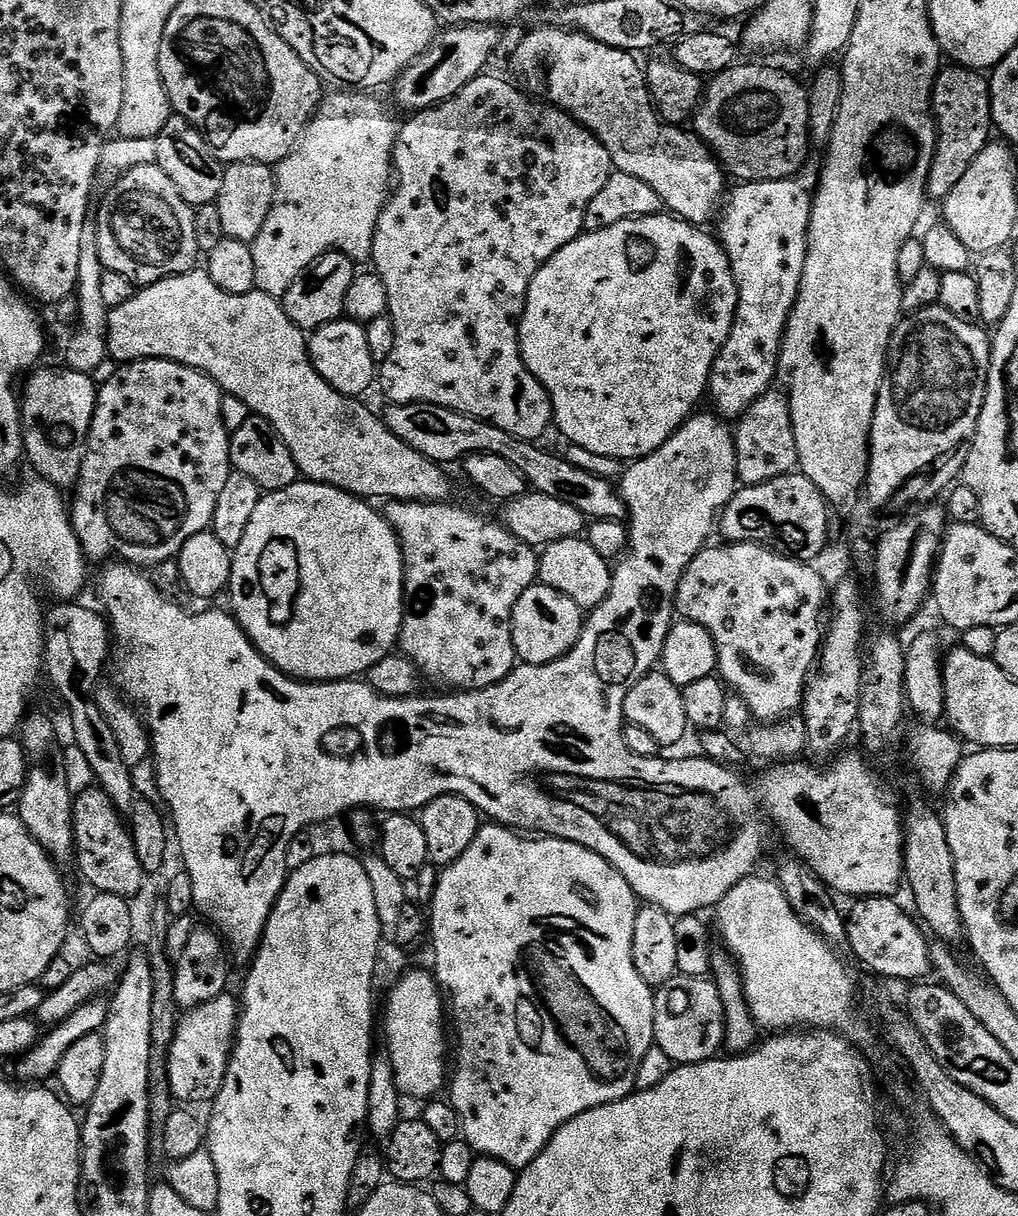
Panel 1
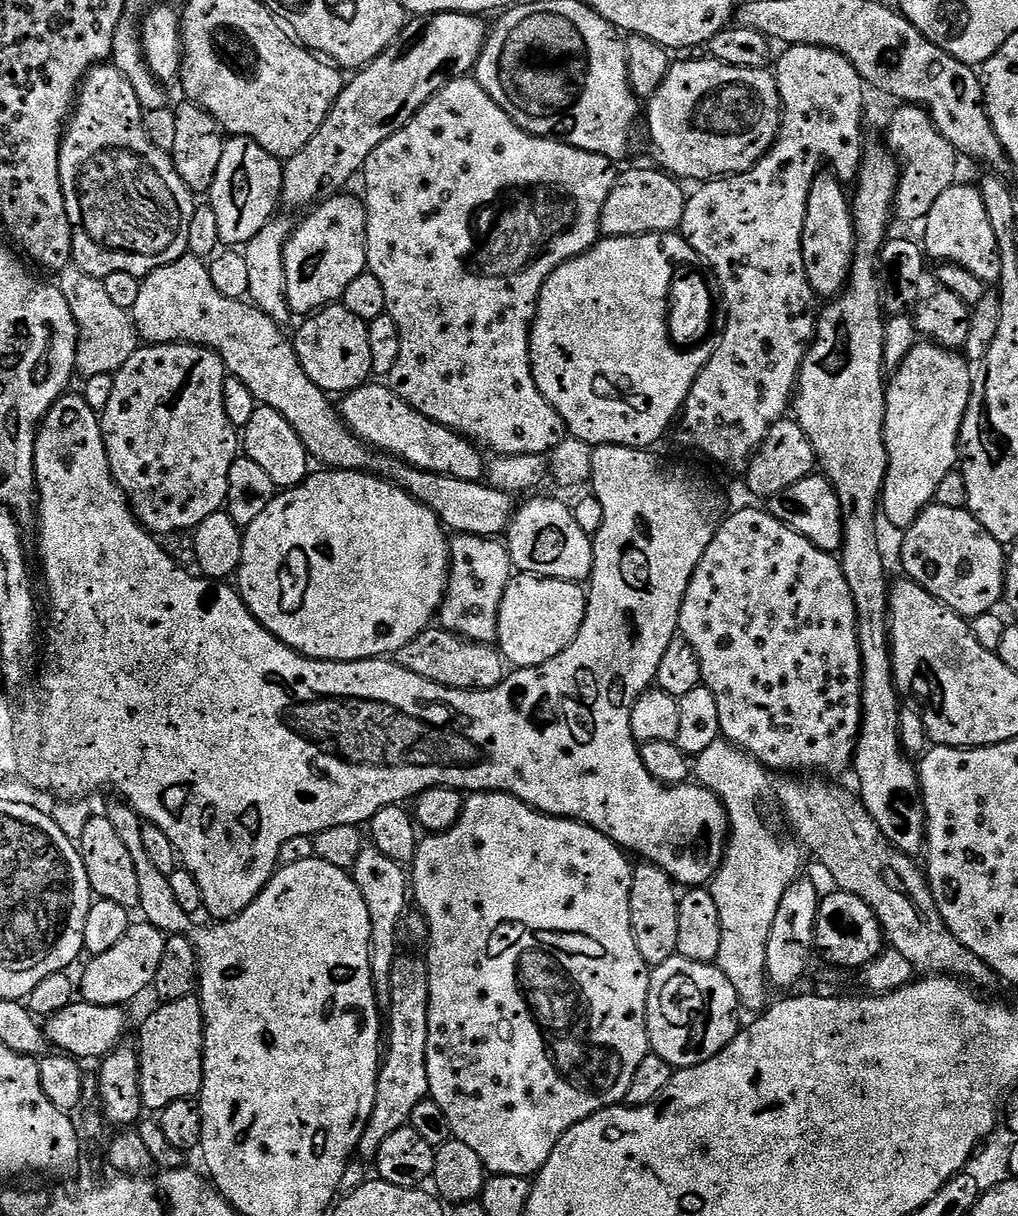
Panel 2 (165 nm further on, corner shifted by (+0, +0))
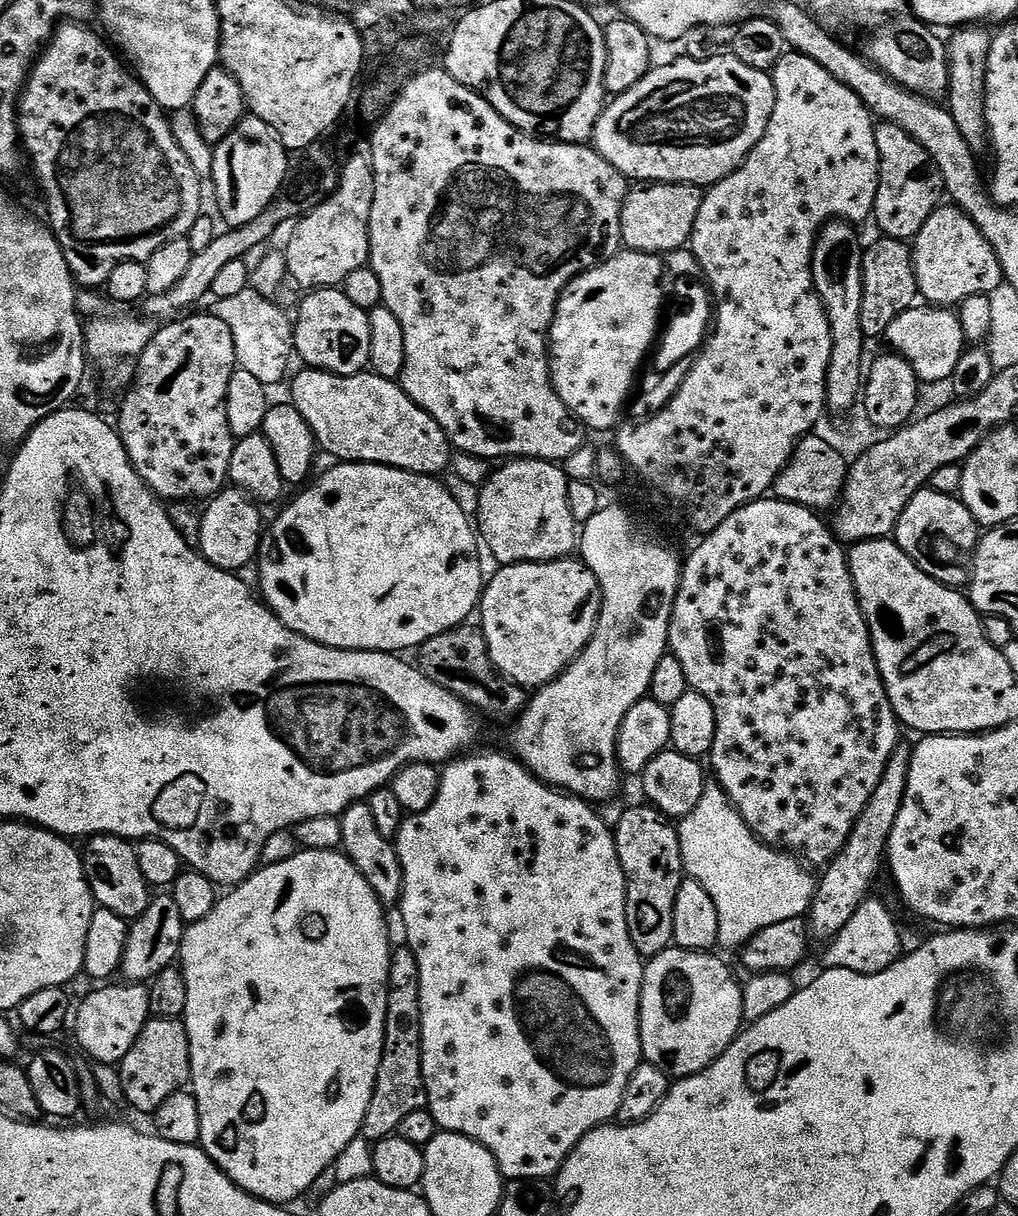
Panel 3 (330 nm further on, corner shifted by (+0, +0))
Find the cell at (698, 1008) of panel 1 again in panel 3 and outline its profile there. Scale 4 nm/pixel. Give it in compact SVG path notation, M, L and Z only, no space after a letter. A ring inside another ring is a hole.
M670 946L664 952L660 952L657 956L651 957L644 965L644 981L642 982L642 994L640 995L640 1050L643 1059L647 1063L658 1066L658 1070L662 1070L669 1078L693 1076L702 1070L706 1070L706 1066L714 1063L735 1042L736 1037L742 1031L742 1025L745 1023L741 981L736 981L732 977L731 970L718 957L712 955L716 954L709 954L708 952L687 952L684 948Z

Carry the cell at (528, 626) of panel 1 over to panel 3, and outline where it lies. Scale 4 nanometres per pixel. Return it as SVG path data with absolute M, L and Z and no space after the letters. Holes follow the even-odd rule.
M579 558L506 564L495 570L497 572L493 576L491 573L485 583L484 595L480 597L478 605L478 624L484 629L488 653L496 671L504 679L519 684L525 690L541 688L543 684L557 680L592 640L600 617L598 578Z

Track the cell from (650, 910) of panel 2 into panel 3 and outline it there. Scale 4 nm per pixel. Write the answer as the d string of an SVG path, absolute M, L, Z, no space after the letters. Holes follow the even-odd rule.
M651 806L628 808L614 824L616 849L626 878L626 926L630 930L630 942L640 951L641 957L651 958L664 952L672 944L674 934L674 898L678 898L678 886L686 878L680 834L677 825L663 812Z

